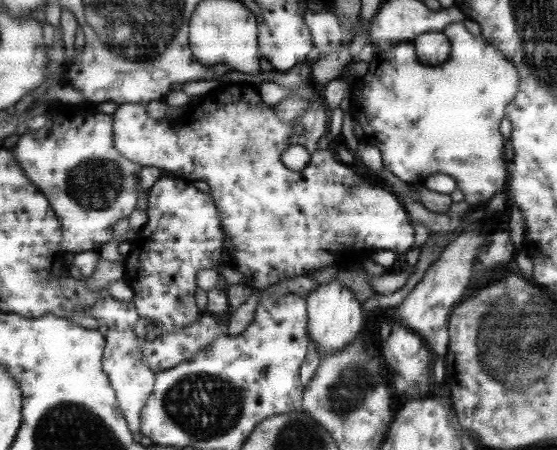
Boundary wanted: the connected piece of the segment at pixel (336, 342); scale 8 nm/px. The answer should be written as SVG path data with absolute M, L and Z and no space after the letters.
M332 280L327 284L319 284L306 298L311 343L321 353L322 359L324 356L336 354L357 338L358 331L362 329L362 323L364 323L364 315L362 315L360 303L356 301L352 290L344 282Z

